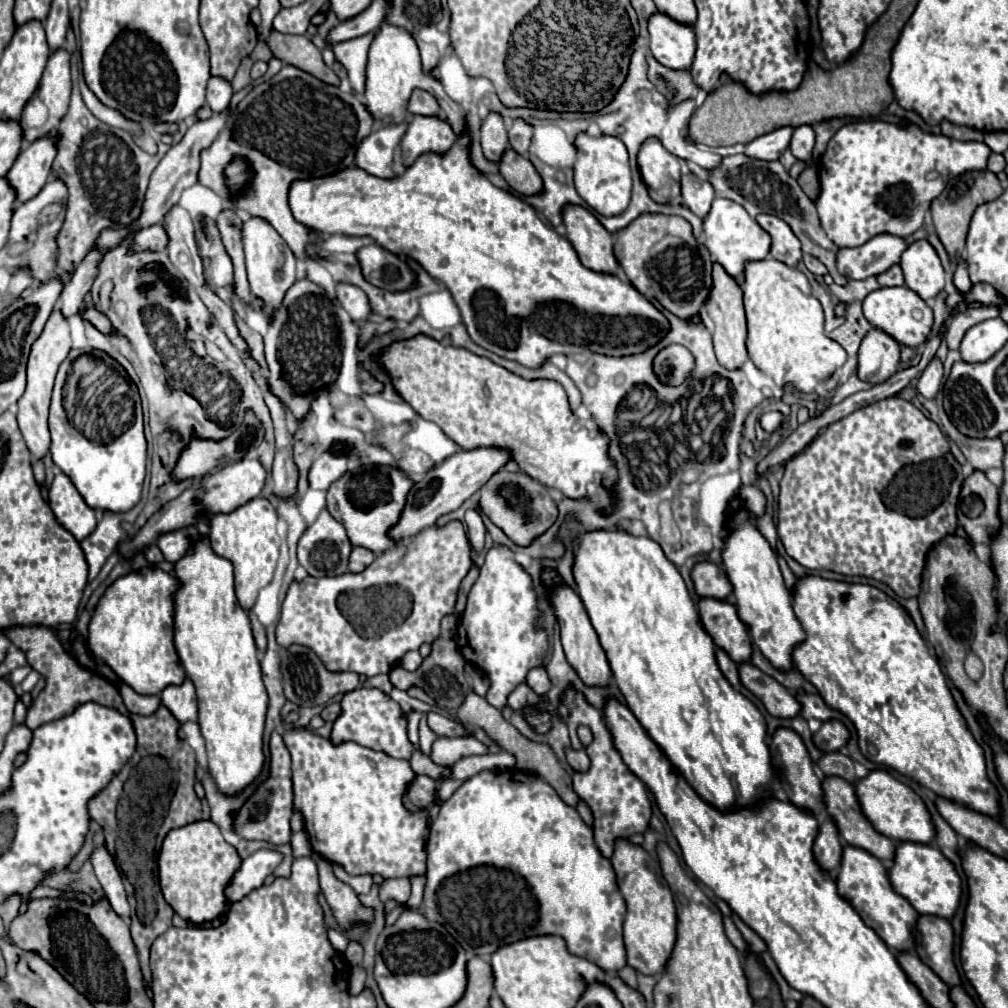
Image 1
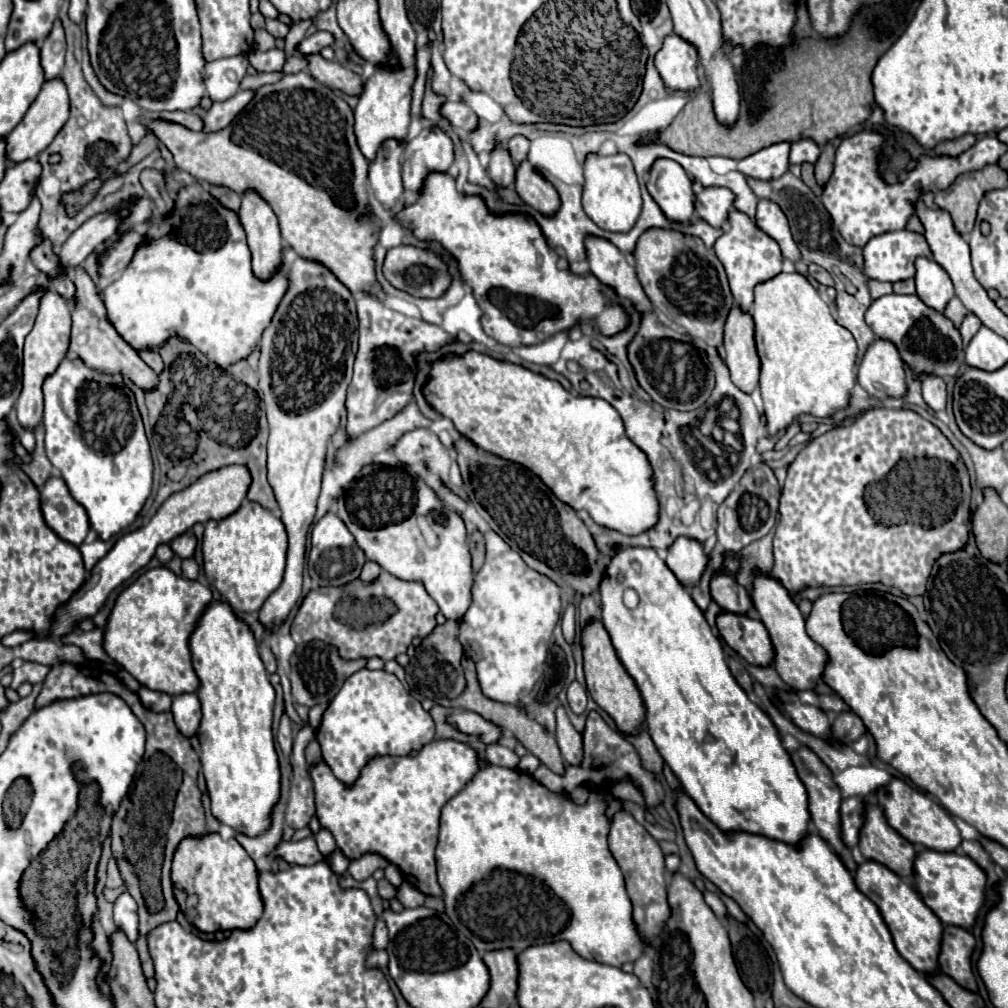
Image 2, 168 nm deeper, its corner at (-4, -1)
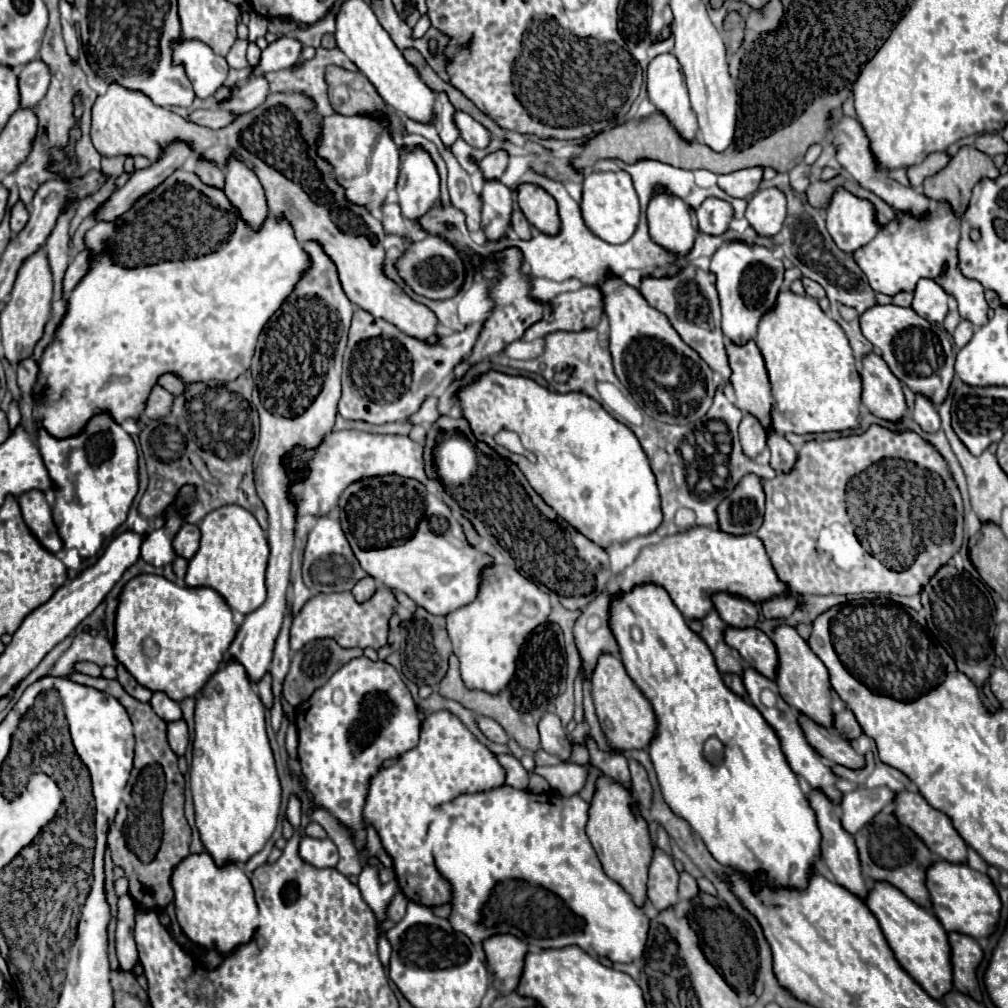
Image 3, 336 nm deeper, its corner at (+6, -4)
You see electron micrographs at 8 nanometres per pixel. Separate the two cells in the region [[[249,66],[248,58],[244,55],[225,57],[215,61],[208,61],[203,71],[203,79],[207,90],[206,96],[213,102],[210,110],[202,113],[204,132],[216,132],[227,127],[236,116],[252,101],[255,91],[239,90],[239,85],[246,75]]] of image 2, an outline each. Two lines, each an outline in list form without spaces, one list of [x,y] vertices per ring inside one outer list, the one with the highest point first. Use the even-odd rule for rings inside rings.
[[[244,55],[206,62],[205,71],[203,71],[206,96],[212,102],[219,102],[227,101],[236,95],[248,66],[248,58]]]
[[[238,90],[238,93],[227,101],[213,102],[210,110],[202,113],[204,132],[216,132],[227,127],[236,116],[252,101],[255,91]]]

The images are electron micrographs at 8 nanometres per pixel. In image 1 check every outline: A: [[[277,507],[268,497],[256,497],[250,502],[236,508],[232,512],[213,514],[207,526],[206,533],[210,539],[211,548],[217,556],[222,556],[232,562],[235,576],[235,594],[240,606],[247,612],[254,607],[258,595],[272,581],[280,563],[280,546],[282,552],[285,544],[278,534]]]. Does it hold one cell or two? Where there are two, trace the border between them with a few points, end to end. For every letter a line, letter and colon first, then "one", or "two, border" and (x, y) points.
A: one

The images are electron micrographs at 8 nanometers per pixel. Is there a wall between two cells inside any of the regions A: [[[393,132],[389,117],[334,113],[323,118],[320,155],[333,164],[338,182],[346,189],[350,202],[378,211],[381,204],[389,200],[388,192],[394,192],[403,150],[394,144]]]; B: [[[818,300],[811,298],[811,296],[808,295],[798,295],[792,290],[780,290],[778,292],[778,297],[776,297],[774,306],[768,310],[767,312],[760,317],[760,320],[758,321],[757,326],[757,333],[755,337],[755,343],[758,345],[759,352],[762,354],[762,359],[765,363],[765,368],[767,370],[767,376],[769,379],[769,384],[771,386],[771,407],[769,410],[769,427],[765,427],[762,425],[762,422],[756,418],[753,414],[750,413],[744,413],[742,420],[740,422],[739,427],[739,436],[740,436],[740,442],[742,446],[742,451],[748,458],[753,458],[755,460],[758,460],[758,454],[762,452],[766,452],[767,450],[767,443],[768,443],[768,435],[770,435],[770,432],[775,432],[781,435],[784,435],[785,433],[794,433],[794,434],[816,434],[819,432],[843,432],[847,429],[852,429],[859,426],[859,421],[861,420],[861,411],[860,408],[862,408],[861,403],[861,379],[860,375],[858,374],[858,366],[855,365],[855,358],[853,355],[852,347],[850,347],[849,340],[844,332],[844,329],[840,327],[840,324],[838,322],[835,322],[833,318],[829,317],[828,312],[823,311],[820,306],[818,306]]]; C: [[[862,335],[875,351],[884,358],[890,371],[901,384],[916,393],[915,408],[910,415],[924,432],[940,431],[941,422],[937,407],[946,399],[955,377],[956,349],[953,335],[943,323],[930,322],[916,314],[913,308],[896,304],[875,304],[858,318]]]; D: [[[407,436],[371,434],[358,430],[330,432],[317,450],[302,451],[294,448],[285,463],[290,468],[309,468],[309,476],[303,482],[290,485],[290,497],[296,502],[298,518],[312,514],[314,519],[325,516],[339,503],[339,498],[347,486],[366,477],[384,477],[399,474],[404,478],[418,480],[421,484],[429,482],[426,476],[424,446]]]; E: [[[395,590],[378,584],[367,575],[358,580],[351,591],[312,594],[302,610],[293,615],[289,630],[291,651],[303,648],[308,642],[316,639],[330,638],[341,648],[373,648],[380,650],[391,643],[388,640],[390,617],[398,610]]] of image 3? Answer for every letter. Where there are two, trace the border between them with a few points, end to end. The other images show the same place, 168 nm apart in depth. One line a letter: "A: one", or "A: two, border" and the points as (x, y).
A: one
B: one
C: two, border (916, 393), (923, 393), (936, 407)
D: one
E: two, border (378, 584), (371, 596), (361, 601), (358, 601), (351, 591)

